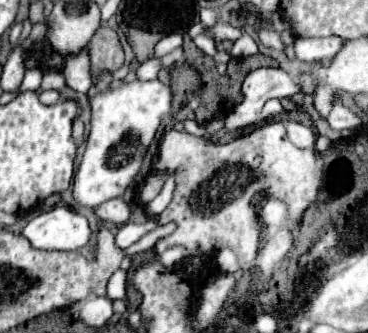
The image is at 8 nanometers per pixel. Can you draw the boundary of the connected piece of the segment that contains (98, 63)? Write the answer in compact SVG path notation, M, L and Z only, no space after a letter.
M100 27L96 35L92 37L90 45L90 61L92 61L92 75L96 75L100 69L118 71L124 63L124 51L118 41L118 35L110 27Z

